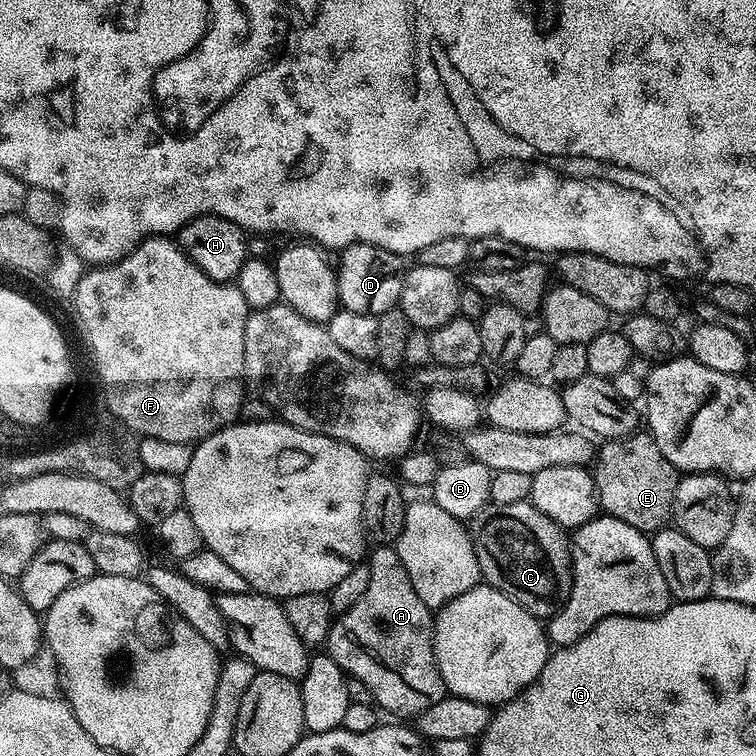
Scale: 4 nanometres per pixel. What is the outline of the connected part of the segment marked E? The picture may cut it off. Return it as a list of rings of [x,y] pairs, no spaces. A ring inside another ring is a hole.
[[[637,430],[631,436],[603,441],[594,456],[594,475],[596,499],[603,515],[618,518],[645,534],[655,534],[671,521],[674,490],[681,473],[666,462],[666,454],[658,450],[647,431]]]

